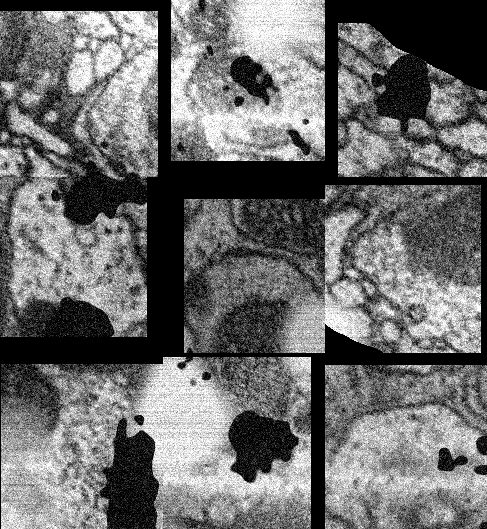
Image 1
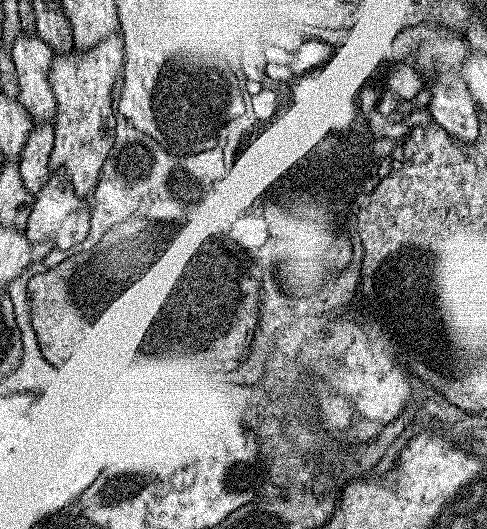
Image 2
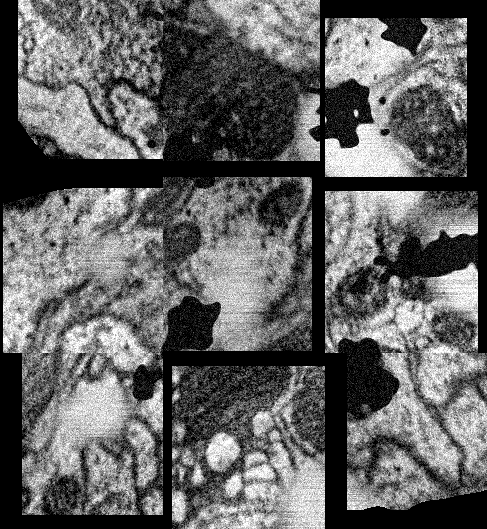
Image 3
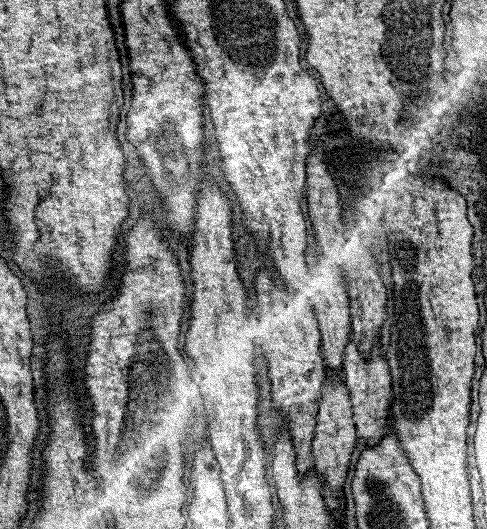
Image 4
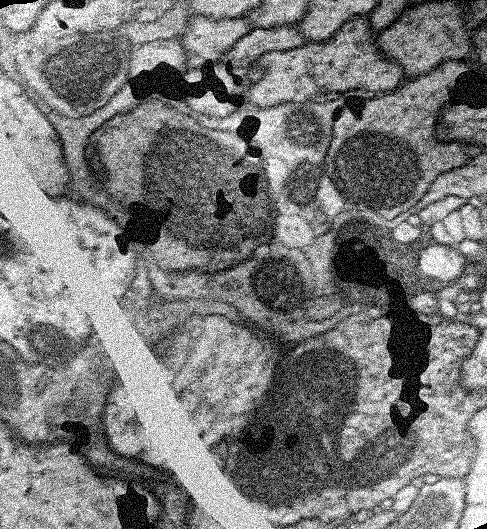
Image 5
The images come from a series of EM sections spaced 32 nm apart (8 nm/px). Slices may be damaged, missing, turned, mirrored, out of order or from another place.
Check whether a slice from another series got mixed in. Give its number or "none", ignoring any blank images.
4

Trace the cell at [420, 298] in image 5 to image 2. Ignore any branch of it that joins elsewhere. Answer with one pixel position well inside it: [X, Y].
[383, 147]

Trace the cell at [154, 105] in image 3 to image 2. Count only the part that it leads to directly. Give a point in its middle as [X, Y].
[454, 110]

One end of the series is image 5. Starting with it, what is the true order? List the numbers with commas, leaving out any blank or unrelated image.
5, 3, 2, 1

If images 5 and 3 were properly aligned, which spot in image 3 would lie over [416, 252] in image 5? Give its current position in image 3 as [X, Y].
[237, 431]

